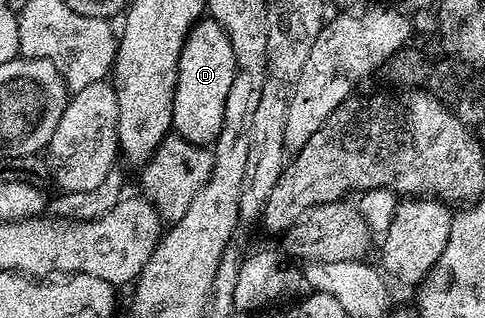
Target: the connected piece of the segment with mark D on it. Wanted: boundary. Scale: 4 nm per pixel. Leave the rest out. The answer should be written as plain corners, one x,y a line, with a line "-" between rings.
205,16
193,25
181,53
177,95
173,101
172,129
196,146
208,147
216,143
223,128
225,101
231,92
233,77
237,75
235,52
231,40
215,19

